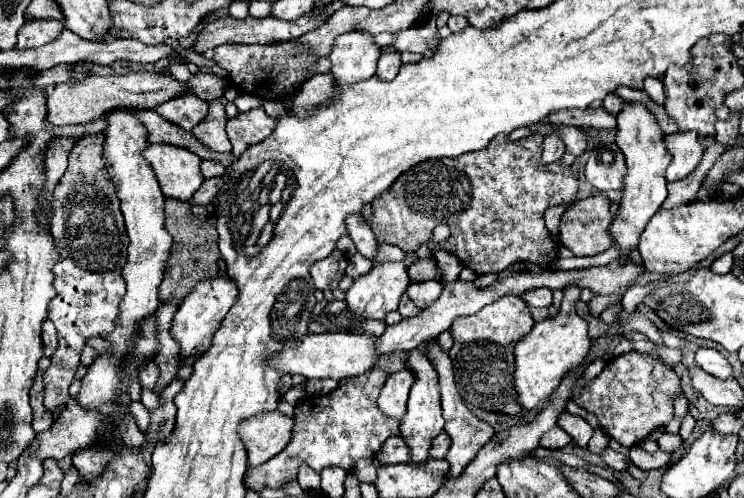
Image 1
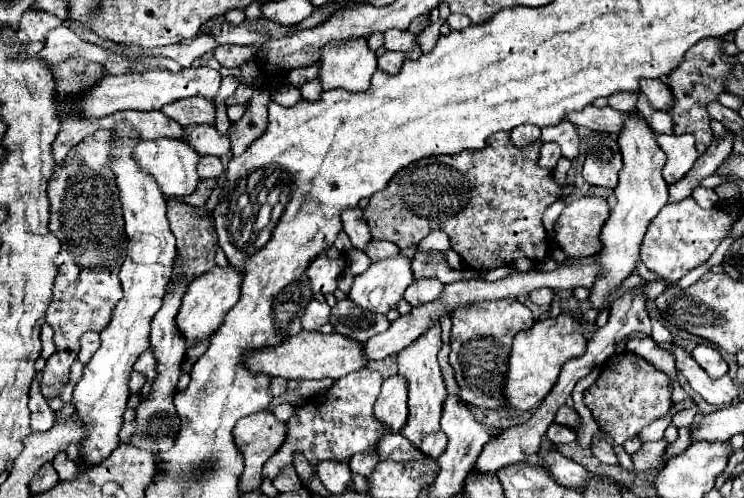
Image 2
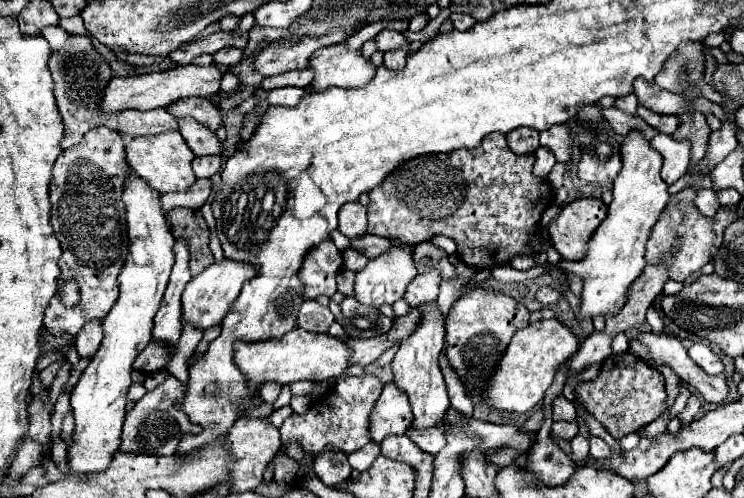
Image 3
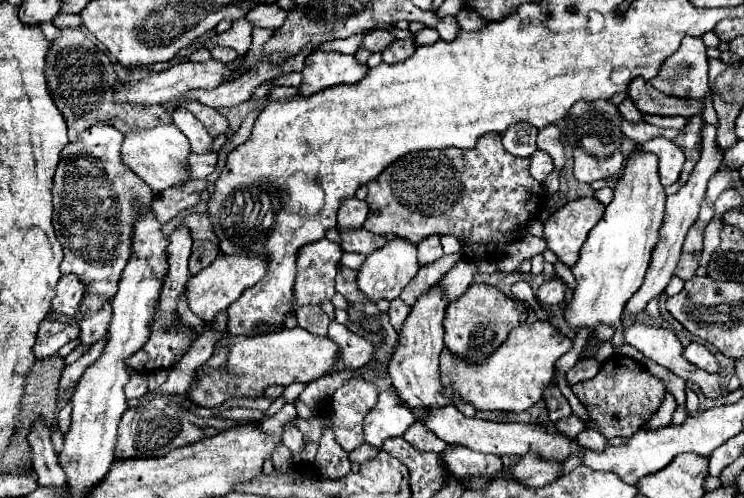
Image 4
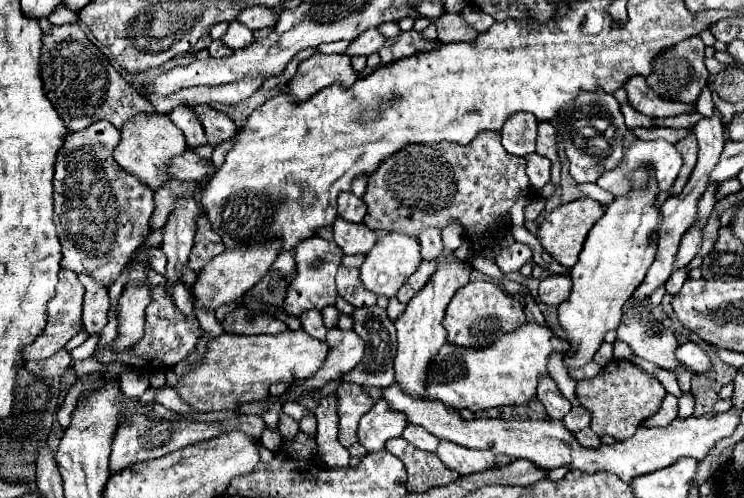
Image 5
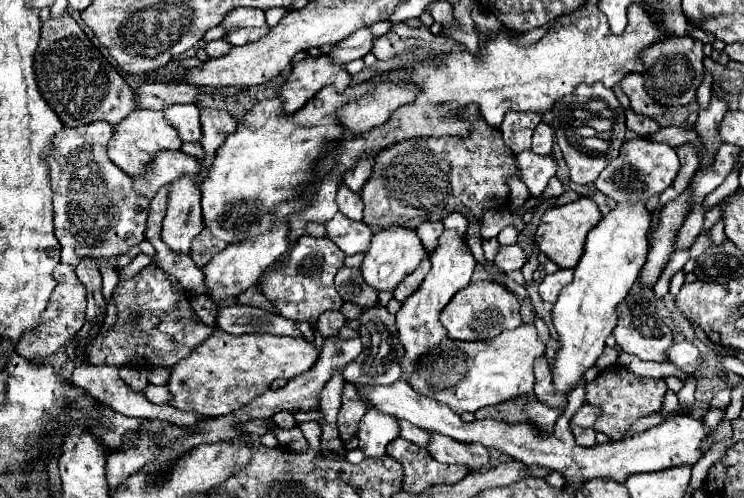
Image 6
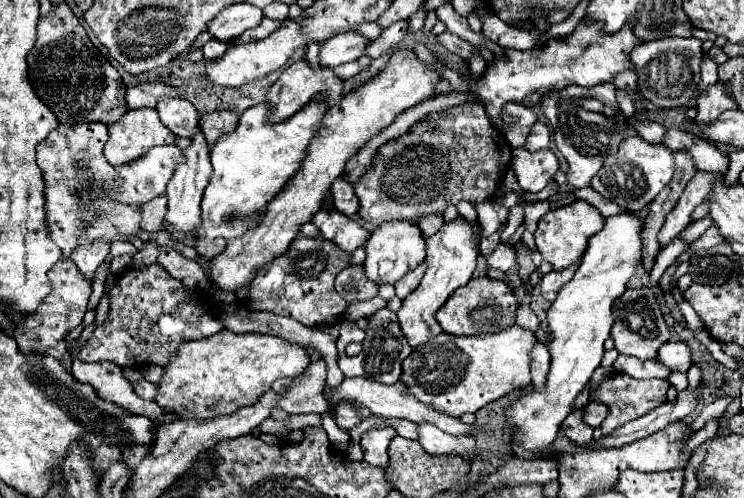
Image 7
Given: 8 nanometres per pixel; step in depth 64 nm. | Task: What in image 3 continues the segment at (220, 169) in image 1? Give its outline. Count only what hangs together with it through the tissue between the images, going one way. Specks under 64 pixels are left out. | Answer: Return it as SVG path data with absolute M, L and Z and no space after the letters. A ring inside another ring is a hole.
M196 156L192 162L192 170L196 178L210 178L220 172L220 156Z

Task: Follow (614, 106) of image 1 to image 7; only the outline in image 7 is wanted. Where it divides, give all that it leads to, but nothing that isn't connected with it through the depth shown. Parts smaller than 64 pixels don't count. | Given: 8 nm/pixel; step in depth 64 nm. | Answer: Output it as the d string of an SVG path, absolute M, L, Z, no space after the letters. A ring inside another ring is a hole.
M634 122L634 128L638 130L638 134L644 140L654 142L654 144L660 144L664 140L664 134L666 134L666 128L658 122Z

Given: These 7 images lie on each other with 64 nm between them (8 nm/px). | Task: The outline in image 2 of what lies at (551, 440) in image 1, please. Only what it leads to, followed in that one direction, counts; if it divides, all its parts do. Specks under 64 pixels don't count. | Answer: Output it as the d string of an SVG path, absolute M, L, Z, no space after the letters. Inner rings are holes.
M554 422L554 424L548 428L546 436L548 436L554 444L566 444L566 442L574 442L574 440L576 440L576 430L566 428L566 426Z

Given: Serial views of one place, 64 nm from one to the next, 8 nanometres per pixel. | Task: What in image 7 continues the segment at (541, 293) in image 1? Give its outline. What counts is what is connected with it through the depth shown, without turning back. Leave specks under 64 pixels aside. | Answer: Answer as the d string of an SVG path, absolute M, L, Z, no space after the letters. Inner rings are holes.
M576 264L564 268L564 270L560 270L560 272L548 272L548 274L544 274L542 280L540 280L542 296L552 302L552 300L556 298L556 292L572 278L572 272L574 272L574 270L576 270Z

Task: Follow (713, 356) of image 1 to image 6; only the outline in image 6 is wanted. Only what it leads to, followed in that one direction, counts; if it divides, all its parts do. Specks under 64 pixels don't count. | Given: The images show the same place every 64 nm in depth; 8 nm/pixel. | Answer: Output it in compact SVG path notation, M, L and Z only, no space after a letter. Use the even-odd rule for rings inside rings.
M682 340L682 342L674 342L668 350L666 350L666 358L668 362L672 362L674 366L678 366L682 372L690 374L696 370L698 366L698 360L700 360L700 352L698 348L688 342L688 340Z

